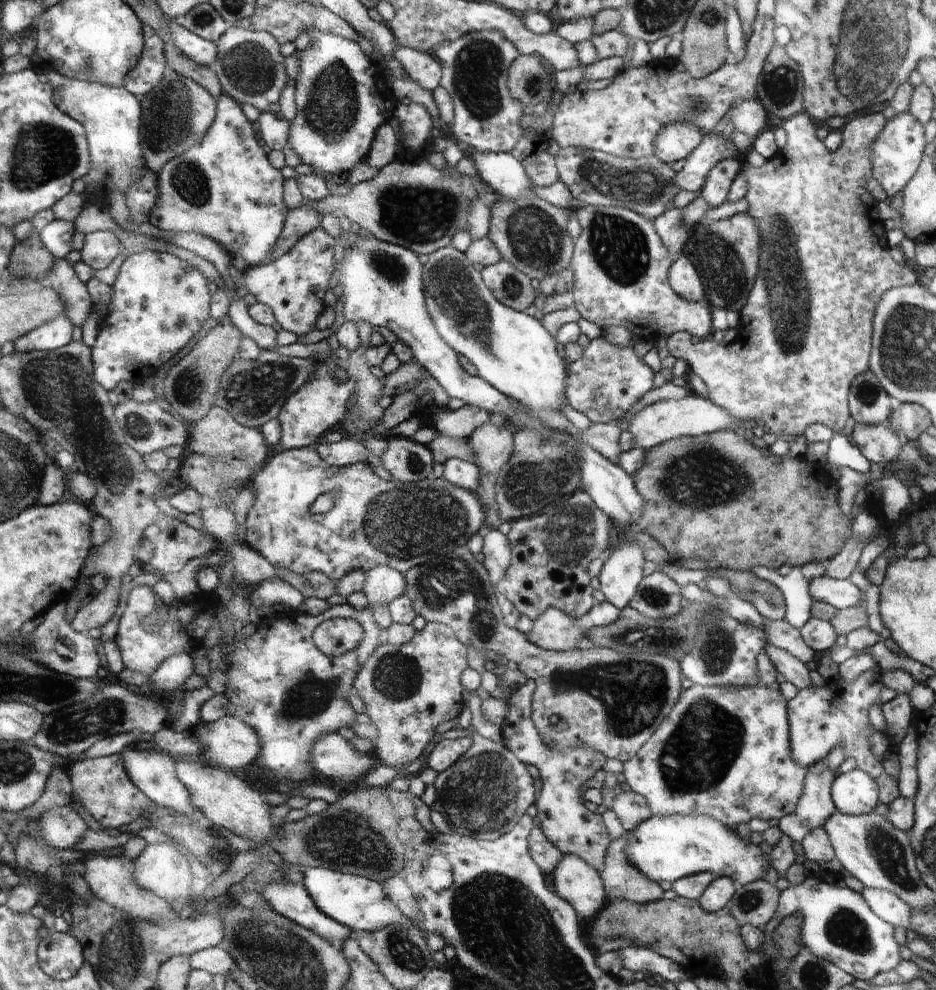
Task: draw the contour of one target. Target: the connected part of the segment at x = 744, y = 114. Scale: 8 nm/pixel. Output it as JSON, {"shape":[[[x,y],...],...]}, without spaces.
{"shape":[[[755,98],[734,104],[725,115],[728,118],[729,129],[749,137],[758,137],[763,132],[764,127],[769,122],[769,114],[764,110],[764,106]]]}

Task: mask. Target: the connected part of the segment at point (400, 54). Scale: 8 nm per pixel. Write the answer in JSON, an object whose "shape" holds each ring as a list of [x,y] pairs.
{"shape":[[[398,43],[392,56],[400,62],[407,76],[412,78],[418,87],[433,92],[440,86],[443,71],[435,56],[402,47]]]}

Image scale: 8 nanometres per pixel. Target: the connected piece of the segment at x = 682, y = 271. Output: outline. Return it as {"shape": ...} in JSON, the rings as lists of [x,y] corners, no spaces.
{"shape":[[[680,254],[678,260],[670,266],[669,285],[677,296],[681,296],[690,303],[696,300],[706,301],[698,272],[685,254]]]}

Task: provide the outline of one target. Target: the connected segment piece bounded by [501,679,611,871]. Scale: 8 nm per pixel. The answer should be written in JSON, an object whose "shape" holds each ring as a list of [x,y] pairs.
{"shape":[[[530,679],[524,684],[513,687],[508,700],[509,716],[501,725],[502,742],[524,765],[531,764],[539,771],[542,790],[534,805],[538,810],[540,829],[546,839],[556,846],[561,854],[574,854],[600,871],[604,868],[604,856],[608,845],[611,844],[609,833],[604,825],[601,811],[593,813],[586,809],[580,804],[580,794],[576,792],[588,778],[592,778],[604,766],[606,757],[588,746],[576,746],[564,752],[550,748],[550,744],[546,744],[537,726],[533,724],[532,708],[535,691],[536,685]]]}

